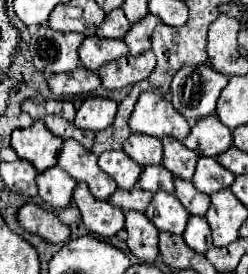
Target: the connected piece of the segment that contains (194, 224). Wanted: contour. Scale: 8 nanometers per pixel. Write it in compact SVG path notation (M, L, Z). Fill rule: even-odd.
M192 216L188 220L188 226L182 234L184 242L196 252L196 254L204 254L206 250L212 248L212 236L210 236L210 228L208 222L204 220L204 216Z

